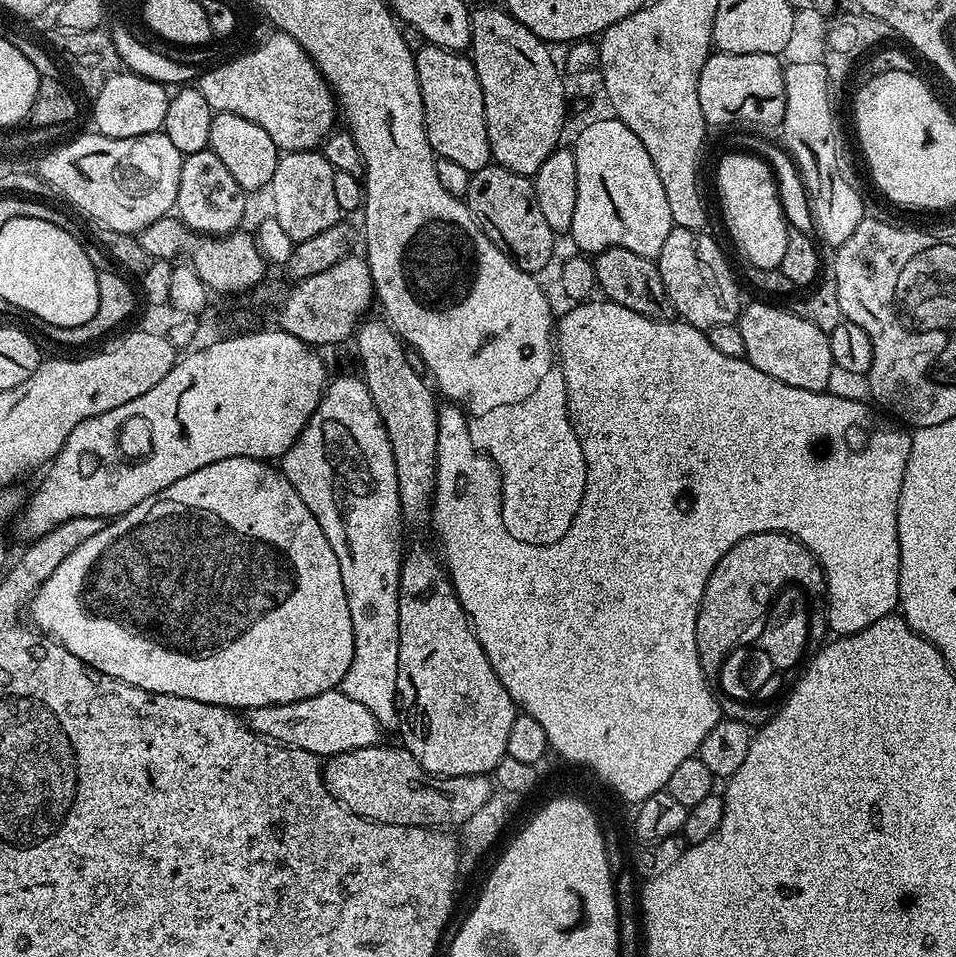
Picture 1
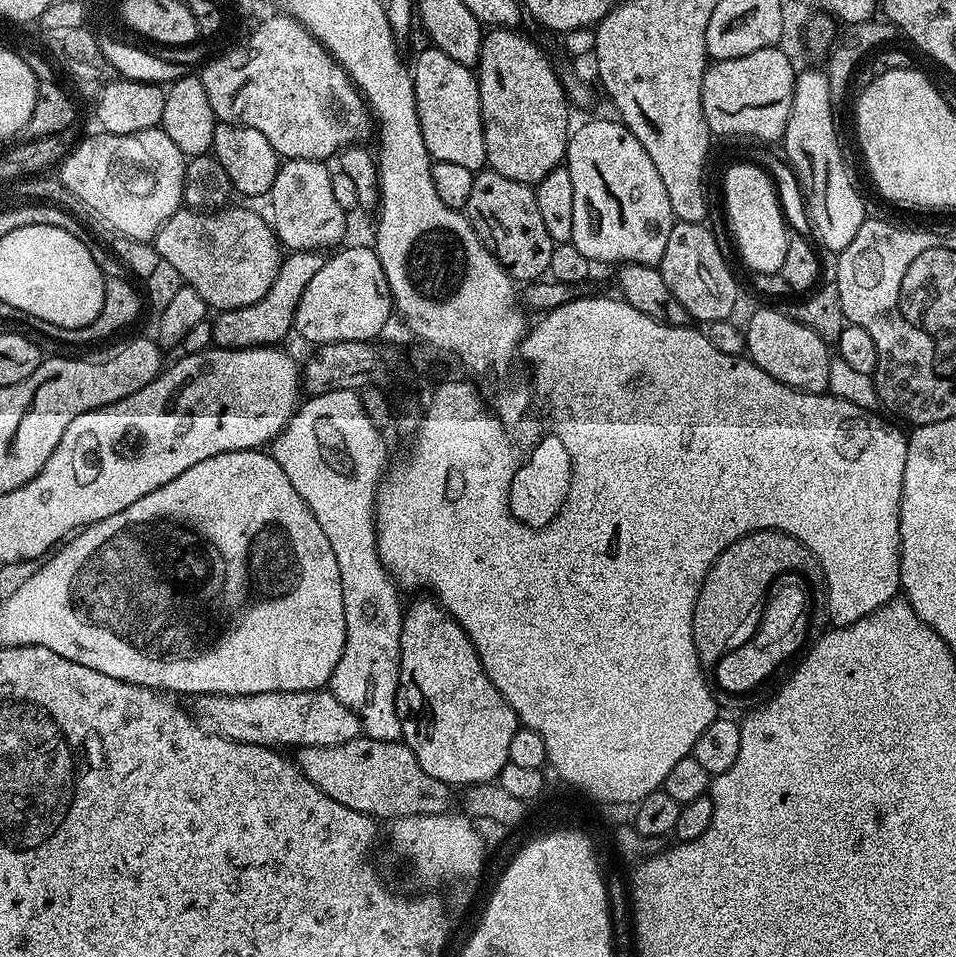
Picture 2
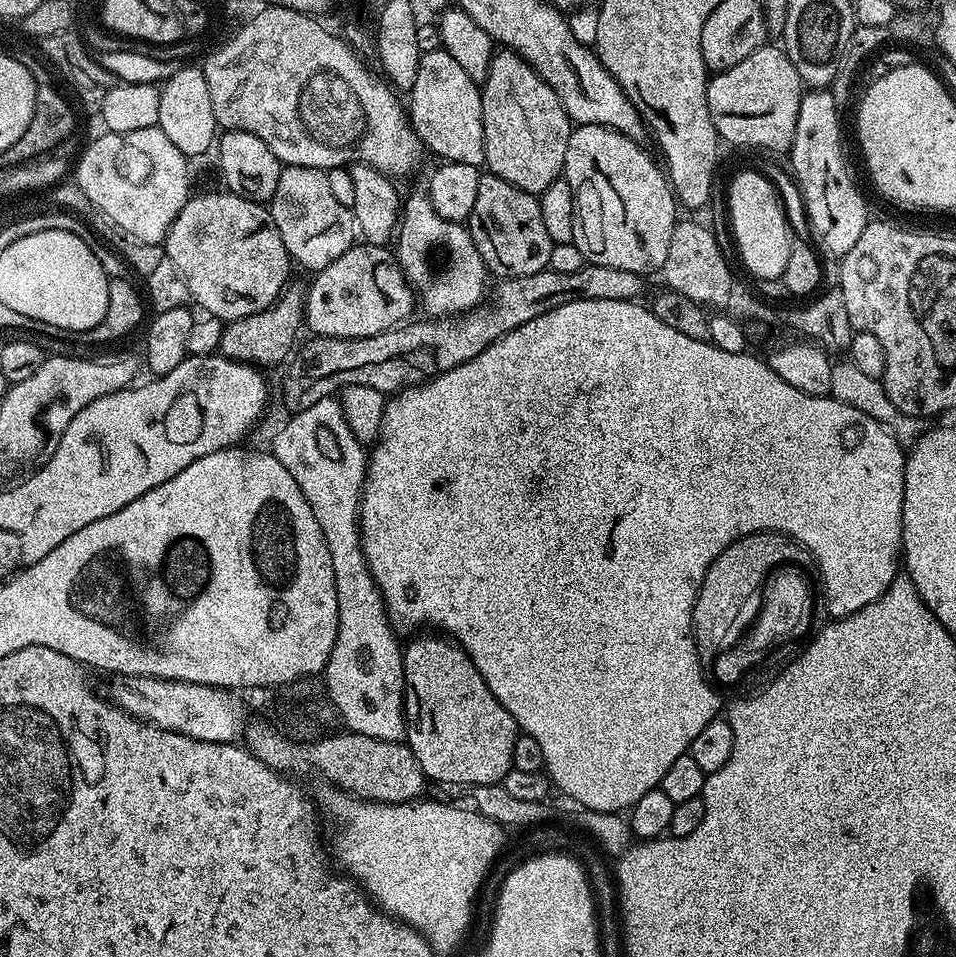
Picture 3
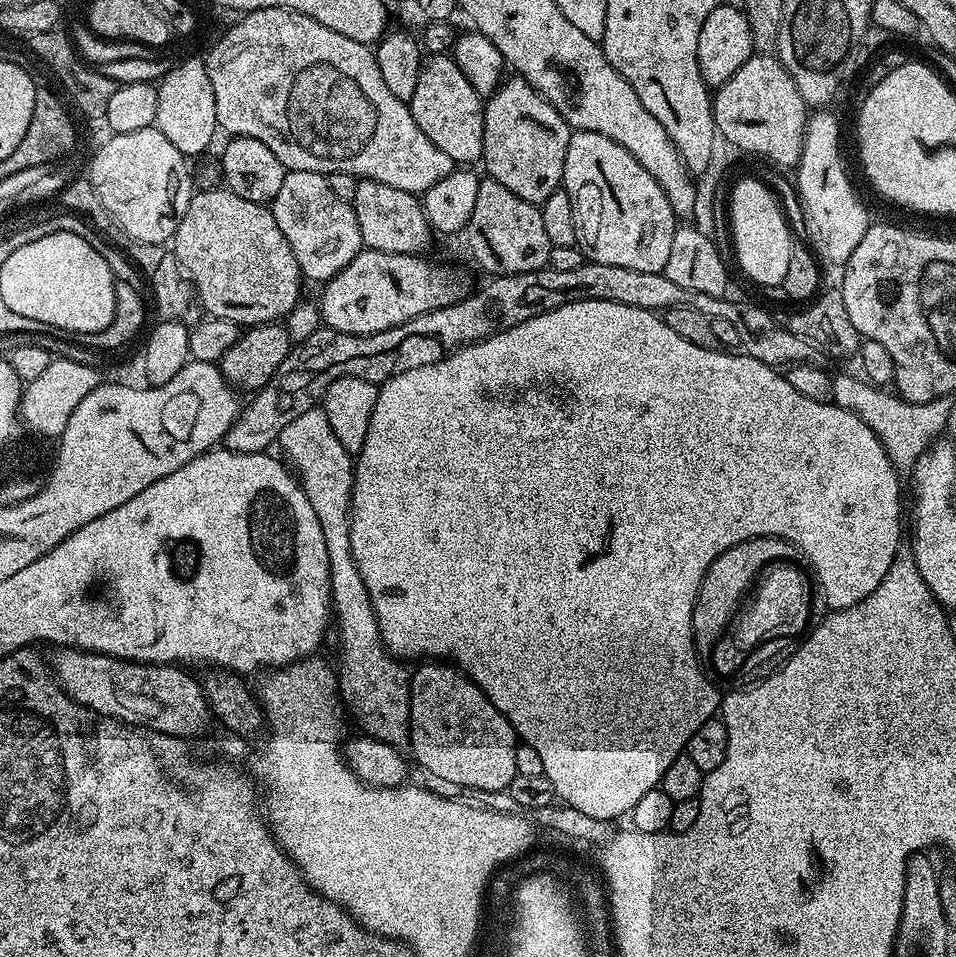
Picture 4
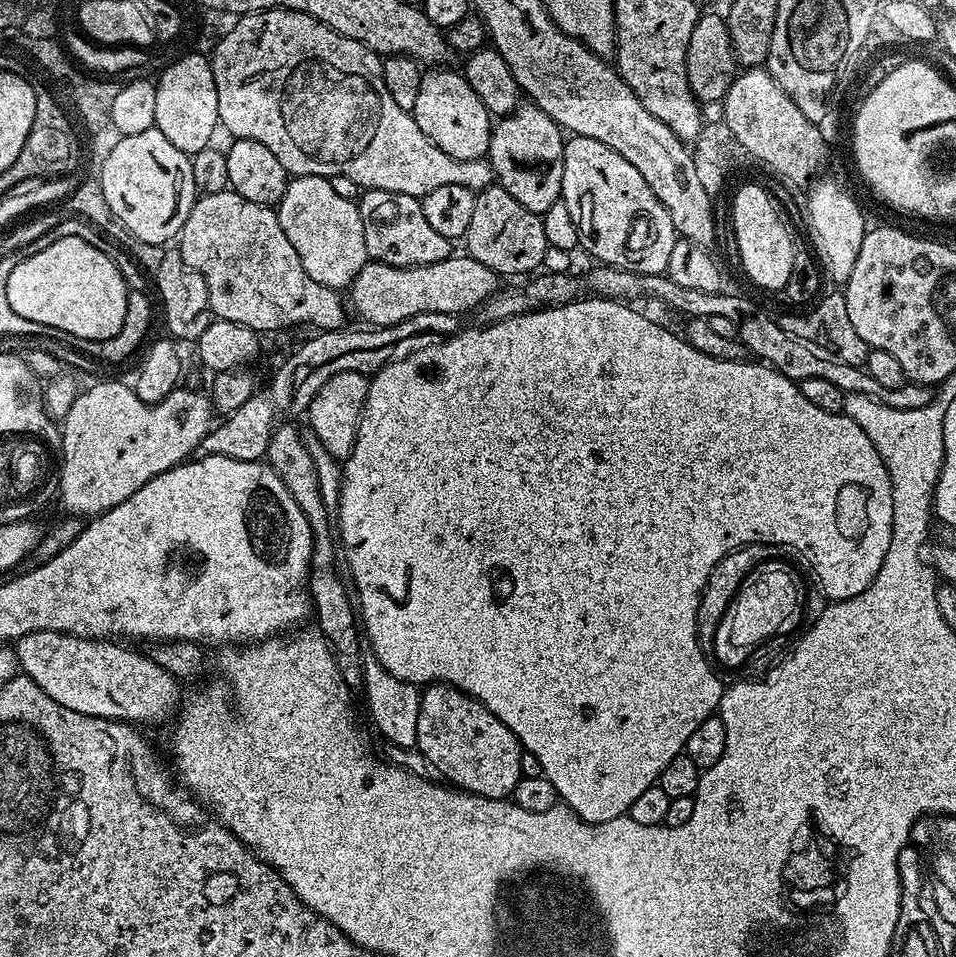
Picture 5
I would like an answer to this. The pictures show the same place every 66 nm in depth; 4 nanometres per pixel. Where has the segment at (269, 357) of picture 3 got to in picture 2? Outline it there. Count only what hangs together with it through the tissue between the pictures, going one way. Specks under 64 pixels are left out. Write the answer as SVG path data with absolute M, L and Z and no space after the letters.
M289 251L281 259L277 277L274 278L272 289L253 305L242 306L240 309L226 309L215 313L216 320L211 321L212 341L217 348L267 348L280 346L285 342L288 332L293 331L296 322L298 302L302 298L302 290L310 283L310 278L322 270L325 257L319 251Z

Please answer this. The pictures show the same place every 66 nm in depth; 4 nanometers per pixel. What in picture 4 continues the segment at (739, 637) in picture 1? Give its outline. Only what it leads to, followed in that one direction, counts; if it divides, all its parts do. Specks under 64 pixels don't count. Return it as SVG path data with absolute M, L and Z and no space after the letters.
M759 536L730 546L710 562L710 570L706 570L706 578L702 578L692 611L692 641L701 657L711 657L714 646L732 627L750 589L767 564L773 564L775 560L792 560L797 552L798 549L781 536Z

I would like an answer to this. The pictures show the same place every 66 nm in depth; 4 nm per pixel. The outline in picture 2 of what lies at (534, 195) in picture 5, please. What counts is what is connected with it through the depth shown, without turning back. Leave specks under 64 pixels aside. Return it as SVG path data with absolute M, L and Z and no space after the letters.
M489 27L484 33L482 50L480 51L480 62L476 72L476 81L478 82L478 98L480 99L480 109L482 110L482 122L484 123L484 145L486 146L487 167L493 172L502 174L506 178L514 178L514 182L535 185L550 174L550 170L561 167L565 163L568 154L568 138L570 127L568 128L568 108L570 109L570 96L560 85L560 76L552 69L552 64L547 56L540 50L528 36L523 36L520 30L516 28L494 28Z

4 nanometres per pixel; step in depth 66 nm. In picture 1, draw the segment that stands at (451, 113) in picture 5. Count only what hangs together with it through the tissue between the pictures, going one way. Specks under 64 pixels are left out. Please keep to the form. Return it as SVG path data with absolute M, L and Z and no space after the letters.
M427 43L420 52L415 53L416 73L422 90L422 106L424 107L424 125L426 138L433 152L442 160L449 160L462 166L469 174L482 170L492 160L490 142L486 134L486 114L482 102L482 86L478 82L476 67L467 55L451 52L445 48L435 48Z

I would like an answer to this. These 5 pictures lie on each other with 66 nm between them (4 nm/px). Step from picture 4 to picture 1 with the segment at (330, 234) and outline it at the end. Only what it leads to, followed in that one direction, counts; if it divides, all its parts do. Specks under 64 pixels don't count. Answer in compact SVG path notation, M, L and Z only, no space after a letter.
M323 151L285 152L281 155L270 185L270 212L292 241L314 238L314 234L322 234L322 230L328 230L341 219L338 197L334 195L335 173L336 169L324 157Z

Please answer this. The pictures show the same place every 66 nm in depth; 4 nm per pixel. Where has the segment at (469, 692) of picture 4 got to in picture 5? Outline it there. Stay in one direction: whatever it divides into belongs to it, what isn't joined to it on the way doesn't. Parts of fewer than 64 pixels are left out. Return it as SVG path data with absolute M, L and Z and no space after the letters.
M429 684L421 691L418 710L418 738L415 749L440 771L441 777L457 789L473 792L476 796L485 796L502 800L511 797L514 786L520 781L521 747L518 738L501 722L482 702L449 684Z

